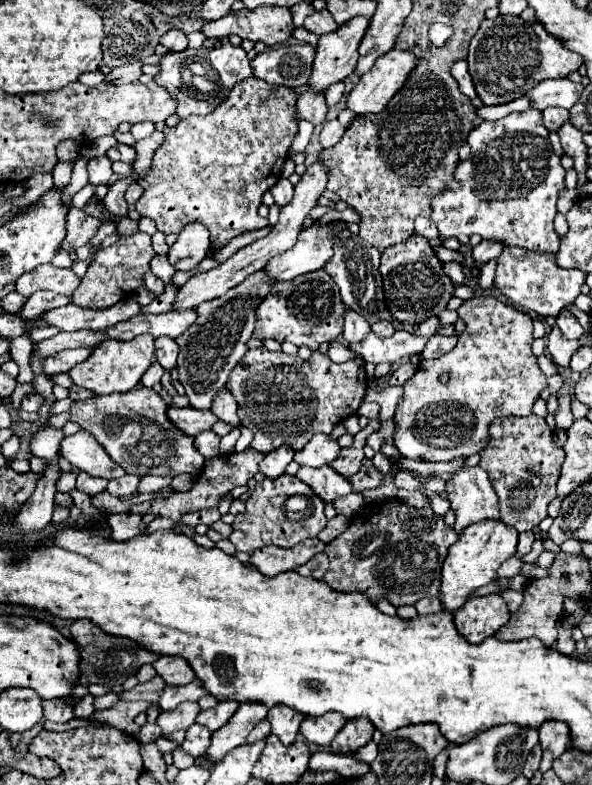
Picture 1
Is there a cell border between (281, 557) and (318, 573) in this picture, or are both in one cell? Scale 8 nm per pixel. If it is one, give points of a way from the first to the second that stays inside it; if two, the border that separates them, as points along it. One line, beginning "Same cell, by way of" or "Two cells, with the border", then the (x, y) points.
Two cells, with the border (296, 571), (300, 566), (302, 566), (302, 564), (306, 564), (306, 562), (309, 562), (315, 555), (323, 553)

